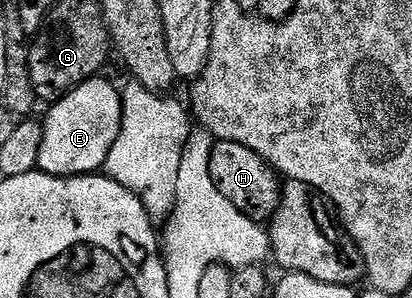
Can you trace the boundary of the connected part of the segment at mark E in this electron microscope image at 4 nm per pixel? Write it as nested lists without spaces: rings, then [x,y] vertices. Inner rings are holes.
[[[104,76],[86,80],[68,95],[55,101],[42,120],[38,168],[50,176],[82,176],[97,173],[121,130],[121,91]]]

